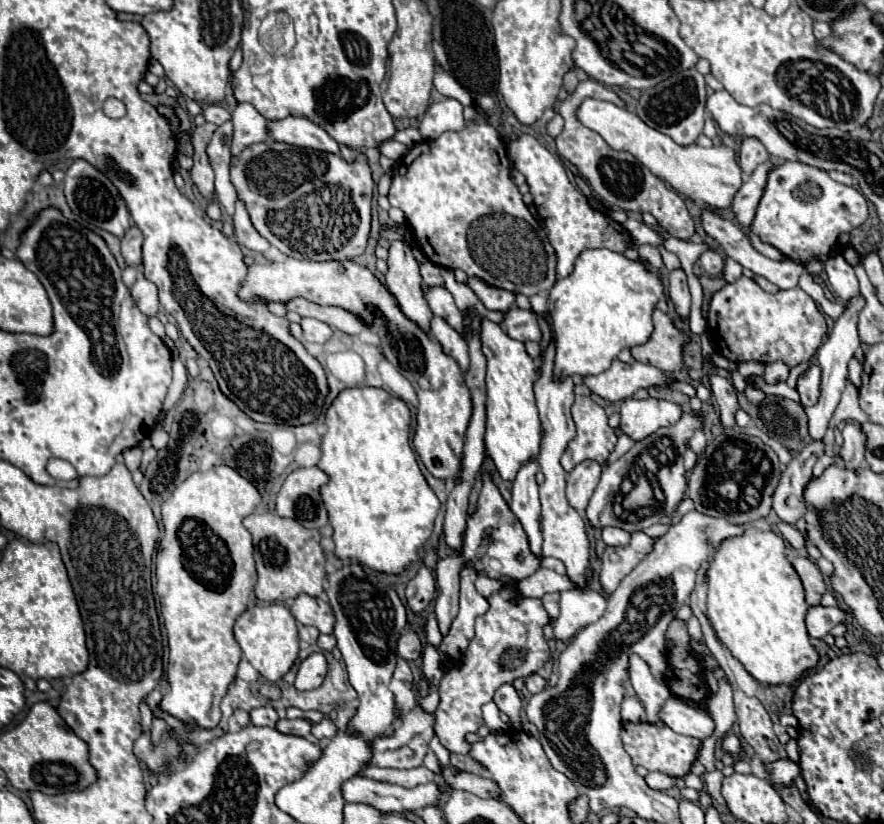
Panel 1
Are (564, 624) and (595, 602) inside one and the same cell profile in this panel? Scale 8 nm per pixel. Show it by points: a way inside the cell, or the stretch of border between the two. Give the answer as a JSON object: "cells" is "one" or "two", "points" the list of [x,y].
{"cells":"one","points":[[576,605]]}

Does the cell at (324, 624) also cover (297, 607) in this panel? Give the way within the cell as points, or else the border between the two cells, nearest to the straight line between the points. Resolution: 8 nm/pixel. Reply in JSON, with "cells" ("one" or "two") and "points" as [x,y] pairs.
{"cells":"one","points":[[311,615]]}

